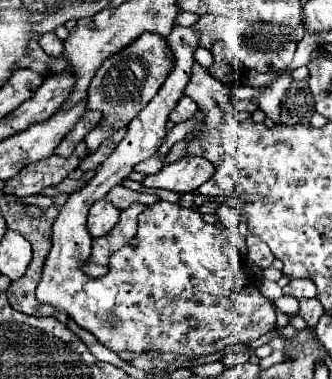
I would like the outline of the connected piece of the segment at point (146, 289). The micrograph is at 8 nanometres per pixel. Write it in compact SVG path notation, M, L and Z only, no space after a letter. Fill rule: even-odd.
M174 26L172 34L168 36L168 44L176 56L174 70L152 98L152 102L128 124L128 132L122 142L114 148L114 152L98 166L96 176L80 190L70 194L66 204L60 208L60 214L52 226L52 250L44 262L44 272L36 290L40 302L48 302L76 320L76 324L96 336L100 344L110 348L112 352L120 354L122 360L134 360L142 352L158 350L162 354L178 354L178 356L204 356L224 350L228 344L234 342L250 342L260 338L262 334L274 330L276 314L274 304L266 298L258 298L260 290L254 290L254 280L246 276L242 268L232 268L230 260L222 252L222 234L226 226L222 224L206 224L198 212L190 208L182 208L170 202L158 202L144 210L138 218L138 234L110 258L110 272L102 278L92 280L80 268L76 268L76 230L86 226L86 216L92 206L92 200L104 198L108 192L108 184L120 184L124 172L132 172L134 166L160 148L166 136L166 122L170 110L178 104L180 96L184 94L184 86L190 80L192 64L194 64L194 50L198 48L198 32L194 28ZM262 306L262 318L254 314Z

